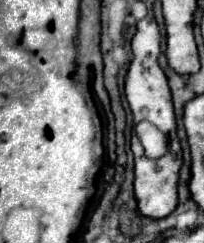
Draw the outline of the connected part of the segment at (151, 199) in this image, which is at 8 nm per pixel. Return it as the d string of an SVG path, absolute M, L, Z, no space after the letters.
M133 137L131 141L131 151L135 155L135 197L139 203L139 211L151 219L163 219L171 215L177 207L177 179L183 159L175 157L173 151L169 151L169 155L161 157L159 161L147 159L137 137Z

